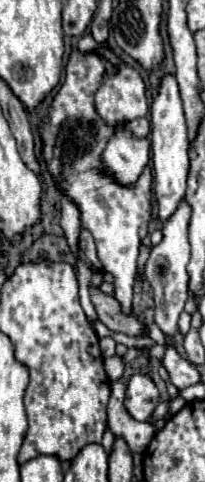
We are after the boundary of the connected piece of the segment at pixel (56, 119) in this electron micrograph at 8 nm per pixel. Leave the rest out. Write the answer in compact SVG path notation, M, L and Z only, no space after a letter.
M72 51L66 65L66 79L54 97L48 119L40 127L40 133L48 171L54 175L64 193L78 205L82 225L94 235L102 269L114 277L114 299L120 303L122 313L132 313L138 247L148 233L148 221L152 217L152 173L146 169L134 187L122 187L100 171L100 155L108 137L112 135L112 129L98 117L94 109L94 93L108 69L108 63L96 53L80 55L78 51Z

